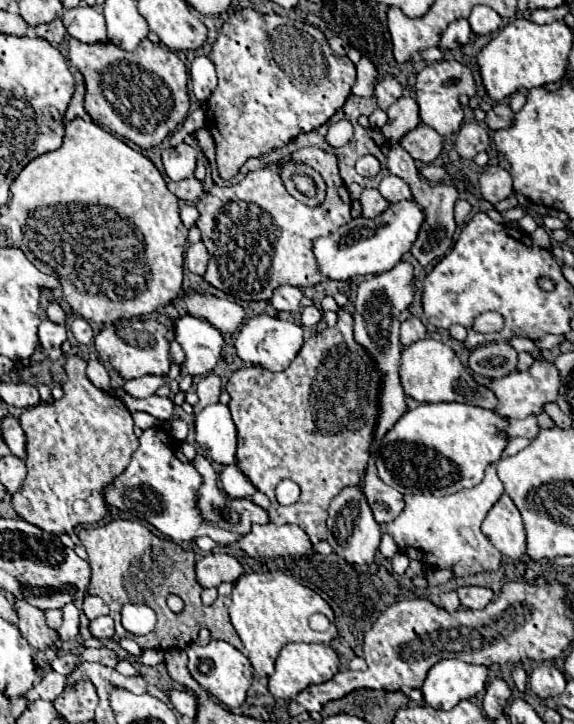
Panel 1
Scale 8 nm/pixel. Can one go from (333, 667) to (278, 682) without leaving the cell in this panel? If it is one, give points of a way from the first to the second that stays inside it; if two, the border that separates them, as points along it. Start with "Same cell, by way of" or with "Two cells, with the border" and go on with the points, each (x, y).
Same cell, by way of (323, 656), (305, 657), (282, 671)

